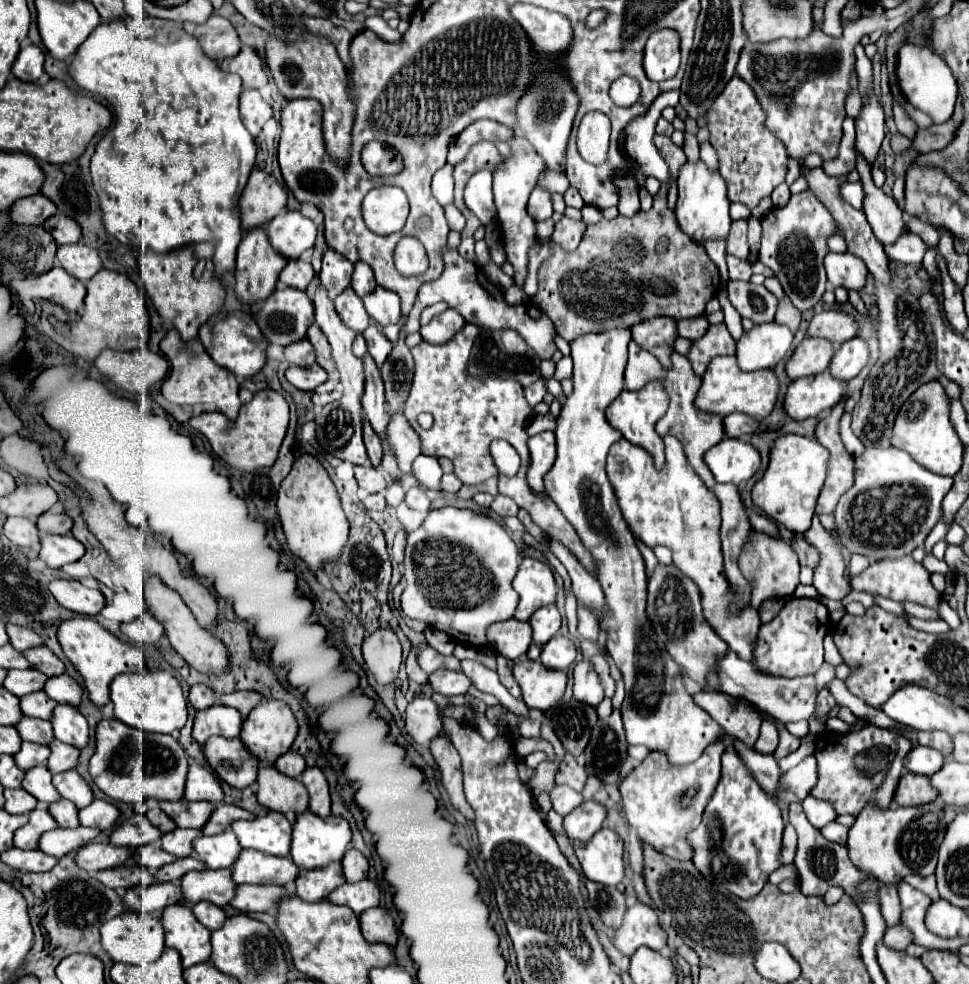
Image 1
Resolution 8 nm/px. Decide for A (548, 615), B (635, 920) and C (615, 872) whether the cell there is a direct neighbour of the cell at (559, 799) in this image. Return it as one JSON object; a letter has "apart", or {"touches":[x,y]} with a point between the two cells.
{"A":"apart","B":"apart","C":"apart"}

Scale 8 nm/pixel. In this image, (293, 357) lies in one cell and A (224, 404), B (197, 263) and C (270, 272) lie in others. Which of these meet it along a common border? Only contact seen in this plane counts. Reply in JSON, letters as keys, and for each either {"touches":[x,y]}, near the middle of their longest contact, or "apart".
{"A":"apart","B":"apart","C":"apart"}

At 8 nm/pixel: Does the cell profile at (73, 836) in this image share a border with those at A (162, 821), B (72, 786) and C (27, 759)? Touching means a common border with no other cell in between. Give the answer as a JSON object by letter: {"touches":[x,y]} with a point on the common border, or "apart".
{"A":"apart","B":"apart","C":"apart"}

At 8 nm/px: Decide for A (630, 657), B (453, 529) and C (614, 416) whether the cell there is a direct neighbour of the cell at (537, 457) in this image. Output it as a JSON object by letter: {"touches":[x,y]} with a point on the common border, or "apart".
{"A":{"touches":[551,467]},"B":"apart","C":"apart"}

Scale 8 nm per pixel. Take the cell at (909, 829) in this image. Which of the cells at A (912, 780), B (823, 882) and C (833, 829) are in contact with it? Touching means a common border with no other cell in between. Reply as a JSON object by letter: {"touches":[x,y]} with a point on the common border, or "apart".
{"A":{"touches":[914,804]},"B":{"touches":[854,863]},"C":{"touches":[847,836]}}

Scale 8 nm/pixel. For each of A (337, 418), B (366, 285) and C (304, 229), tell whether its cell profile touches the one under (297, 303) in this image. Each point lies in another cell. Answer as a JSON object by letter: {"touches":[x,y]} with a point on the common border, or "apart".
{"A":{"touches":[313,311]},"B":"apart","C":"apart"}

